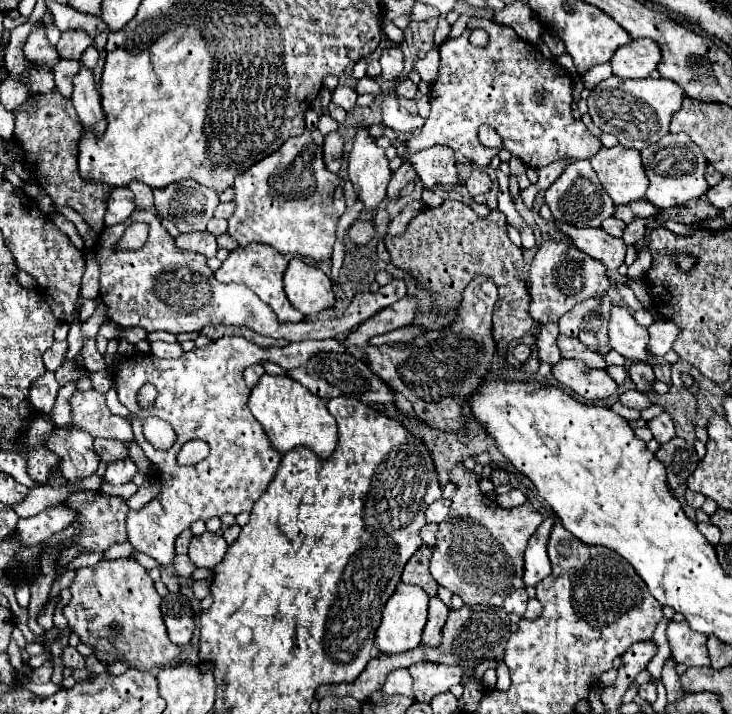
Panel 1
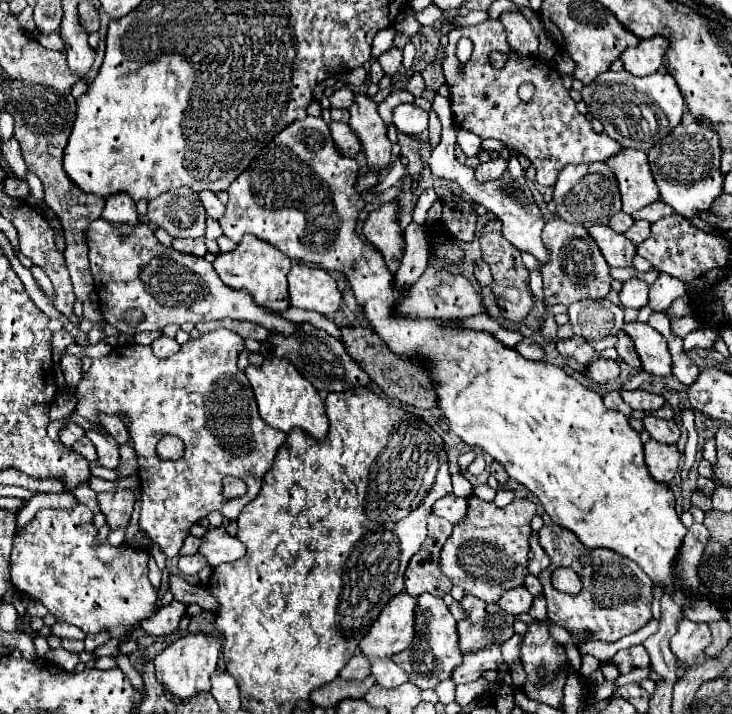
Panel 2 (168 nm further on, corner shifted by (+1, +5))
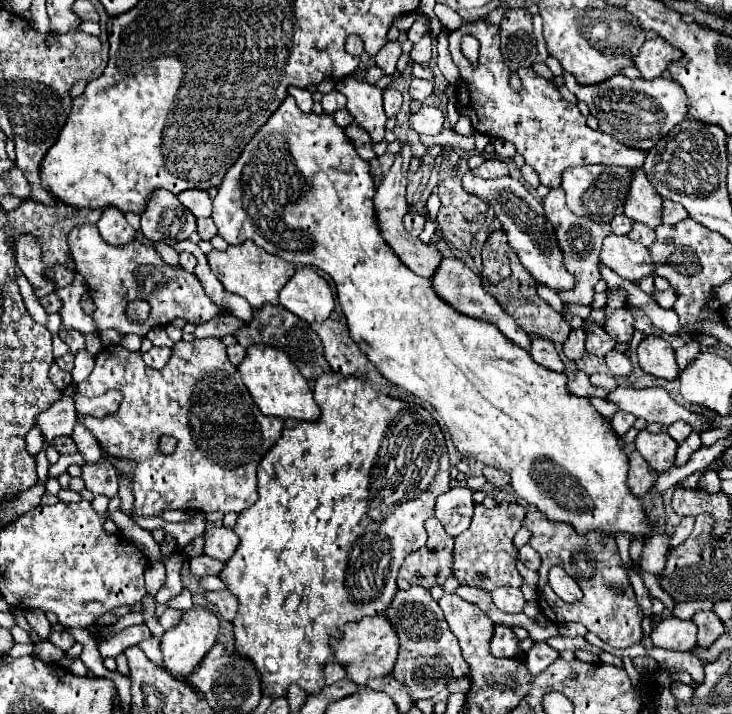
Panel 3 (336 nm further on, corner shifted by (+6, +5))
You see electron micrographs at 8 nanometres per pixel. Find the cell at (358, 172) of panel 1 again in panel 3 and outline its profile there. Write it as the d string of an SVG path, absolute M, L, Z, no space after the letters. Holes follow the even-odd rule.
M352 76L338 80L336 90L340 90L348 98L348 112L352 114L354 122L364 128L372 142L378 144L384 140L386 134L386 114L382 108L382 90L376 86L356 80Z

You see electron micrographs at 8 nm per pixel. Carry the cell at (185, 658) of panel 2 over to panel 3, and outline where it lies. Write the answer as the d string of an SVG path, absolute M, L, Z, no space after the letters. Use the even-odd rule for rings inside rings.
M200 606L186 610L182 616L182 622L162 636L160 650L162 650L164 668L170 670L172 674L188 678L188 674L192 674L192 670L196 670L196 666L200 666L200 662L204 660L204 654L208 654L208 650L212 650L216 640L218 640L218 618L214 616L214 612L200 608Z

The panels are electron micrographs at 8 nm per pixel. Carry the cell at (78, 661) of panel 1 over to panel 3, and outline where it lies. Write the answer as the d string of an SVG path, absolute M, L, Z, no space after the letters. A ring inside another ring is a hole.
M56 630L50 634L50 640L52 640L54 646L58 646L58 648L64 650L64 652L70 650L70 648L76 644L76 640L74 640L68 632L56 632Z

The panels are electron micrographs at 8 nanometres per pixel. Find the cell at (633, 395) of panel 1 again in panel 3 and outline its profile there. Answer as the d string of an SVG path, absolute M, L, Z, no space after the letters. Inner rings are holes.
M616 388L608 394L612 402L618 404L620 410L634 414L636 418L644 418L650 424L672 424L676 420L688 422L696 432L708 430L706 422L676 404L664 388Z

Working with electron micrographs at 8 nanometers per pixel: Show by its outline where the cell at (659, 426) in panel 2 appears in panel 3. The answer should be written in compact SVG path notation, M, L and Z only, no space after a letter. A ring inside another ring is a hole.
M640 430L636 436L636 450L646 458L646 462L656 470L664 472L674 466L678 442L670 438L666 432L652 434L648 430Z

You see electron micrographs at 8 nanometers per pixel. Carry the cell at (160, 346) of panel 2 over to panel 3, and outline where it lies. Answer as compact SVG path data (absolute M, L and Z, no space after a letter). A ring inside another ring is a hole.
M152 346L146 354L144 354L144 362L150 366L150 368L164 368L166 362L170 358L170 348L158 348L158 346Z

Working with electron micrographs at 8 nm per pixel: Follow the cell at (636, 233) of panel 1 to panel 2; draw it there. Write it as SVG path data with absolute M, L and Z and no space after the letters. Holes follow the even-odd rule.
M635 220L635 224L625 232L625 236L633 242L633 244L641 244L643 240L649 238L651 232L651 224L645 220Z

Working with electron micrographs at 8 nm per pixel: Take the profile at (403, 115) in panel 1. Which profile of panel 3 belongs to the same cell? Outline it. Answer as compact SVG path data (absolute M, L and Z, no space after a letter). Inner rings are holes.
M422 106L418 112L412 112L408 122L410 122L410 128L418 134L434 136L434 134L442 132L442 128L444 128L442 126L442 122L444 122L442 112L434 106Z

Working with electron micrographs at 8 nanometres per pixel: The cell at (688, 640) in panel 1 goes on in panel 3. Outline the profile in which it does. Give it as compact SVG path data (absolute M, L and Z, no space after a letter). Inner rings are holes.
M668 618L656 626L656 630L652 632L652 642L654 646L664 650L688 652L696 646L696 634L698 626L692 620Z

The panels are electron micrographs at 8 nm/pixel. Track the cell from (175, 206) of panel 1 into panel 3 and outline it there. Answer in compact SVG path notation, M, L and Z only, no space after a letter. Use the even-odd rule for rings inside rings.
M156 190L144 214L140 214L140 230L152 242L162 240L174 246L196 232L196 218L180 204L178 196L168 190Z

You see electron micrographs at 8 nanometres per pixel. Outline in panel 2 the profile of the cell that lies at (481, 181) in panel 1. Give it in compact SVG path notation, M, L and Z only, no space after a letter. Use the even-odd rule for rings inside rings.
M495 158L495 160L489 160L489 162L483 162L483 164L475 166L475 176L477 176L479 182L497 180L505 172L505 166L507 166L507 162L503 158Z

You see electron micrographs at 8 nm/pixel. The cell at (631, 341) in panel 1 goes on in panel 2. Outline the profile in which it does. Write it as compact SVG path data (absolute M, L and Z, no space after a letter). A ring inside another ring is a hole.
M629 322L623 328L635 342L635 350L641 358L641 368L655 376L671 374L671 358L667 350L667 340L649 324Z

